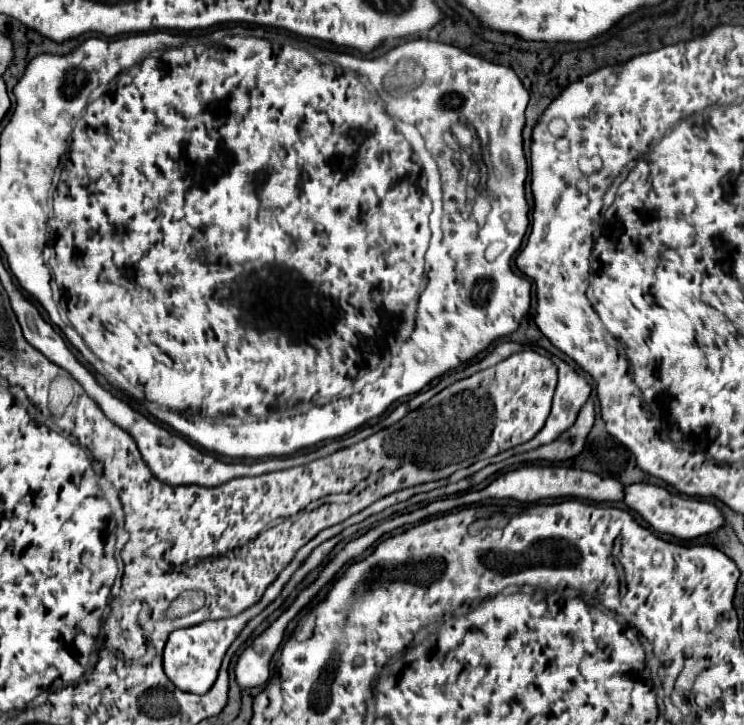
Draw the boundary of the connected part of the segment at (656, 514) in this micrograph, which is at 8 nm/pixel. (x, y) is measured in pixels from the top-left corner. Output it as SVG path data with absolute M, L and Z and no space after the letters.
M631 484L625 488L625 504L635 510L655 532L659 534L671 534L677 540L695 540L699 536L711 534L725 526L725 518L713 506L711 502L695 500L695 498L683 498L677 494L671 494L669 490L653 484Z

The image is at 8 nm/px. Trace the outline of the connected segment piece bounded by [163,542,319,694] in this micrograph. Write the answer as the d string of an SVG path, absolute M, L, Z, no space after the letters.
M307 542L297 552L297 556L293 558L293 562L269 586L269 590L263 594L263 598L253 608L245 610L241 616L233 616L233 618L225 618L225 620L211 620L211 622L203 622L203 624L197 624L197 626L191 626L191 628L181 628L181 630L171 632L169 640L165 644L165 652L163 652L163 666L165 666L165 674L169 676L169 680L177 688L181 688L185 692L193 692L193 694L205 694L205 692L209 692L209 688L213 688L213 684L217 680L221 662L223 662L229 646L233 644L233 640L239 636L239 632L245 628L245 624L251 618L255 618L257 614L261 614L281 594L283 586L289 582L289 578L293 576L293 572L309 558L309 554L313 552L313 548L317 548L317 546L319 544L315 544L315 542Z

